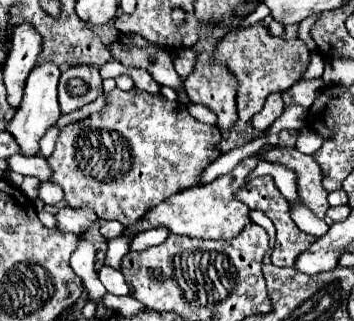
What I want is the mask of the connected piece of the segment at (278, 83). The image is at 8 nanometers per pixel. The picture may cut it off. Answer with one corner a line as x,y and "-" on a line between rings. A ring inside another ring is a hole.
260,23
234,33
226,35
214,49
212,53
214,61
228,67
228,71
234,73
236,77
236,109
240,121
248,123
254,113
258,113
270,93
282,93
290,89
306,71
310,51
300,39
282,39
282,37
272,37
266,27

